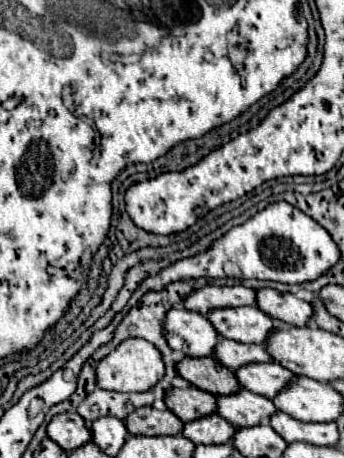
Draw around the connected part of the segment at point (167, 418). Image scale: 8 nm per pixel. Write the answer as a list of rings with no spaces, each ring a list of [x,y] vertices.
[[[152,406],[134,410],[124,422],[130,434],[144,436],[176,436],[184,426],[184,422],[170,410],[156,410]]]

